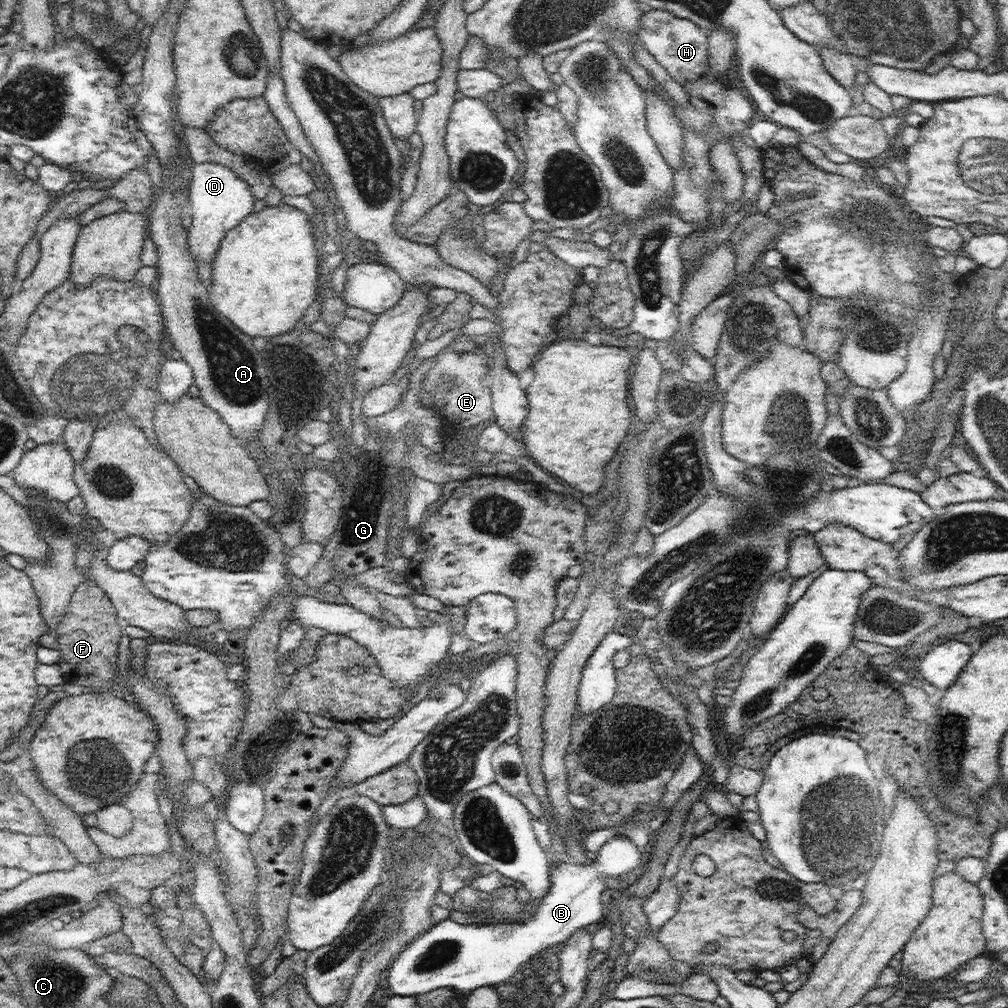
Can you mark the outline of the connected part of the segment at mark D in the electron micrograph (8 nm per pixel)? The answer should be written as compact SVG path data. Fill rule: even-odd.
M194 162L191 166L188 208L191 211L191 225L188 245L196 263L204 261L212 266L220 243L226 233L238 226L254 210L255 196L248 183L231 168L217 162Z

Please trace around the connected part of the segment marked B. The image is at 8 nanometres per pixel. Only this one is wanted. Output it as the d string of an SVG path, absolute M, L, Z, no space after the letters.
M617 834L607 843L602 845L599 855L592 862L592 865L578 865L567 860L556 866L551 866L551 885L548 894L539 902L536 914L526 922L510 922L488 926L483 922L472 924L459 924L450 919L435 923L428 930L420 934L420 938L407 944L400 955L390 964L388 984L394 995L412 996L429 993L434 989L453 989L458 994L469 994L482 986L492 987L499 982L509 982L510 978L517 974L520 966L542 952L545 948L554 944L565 943L573 932L580 927L588 926L602 918L601 892L605 889L608 878L621 878L639 866L646 855L638 852L635 844L626 835Z

